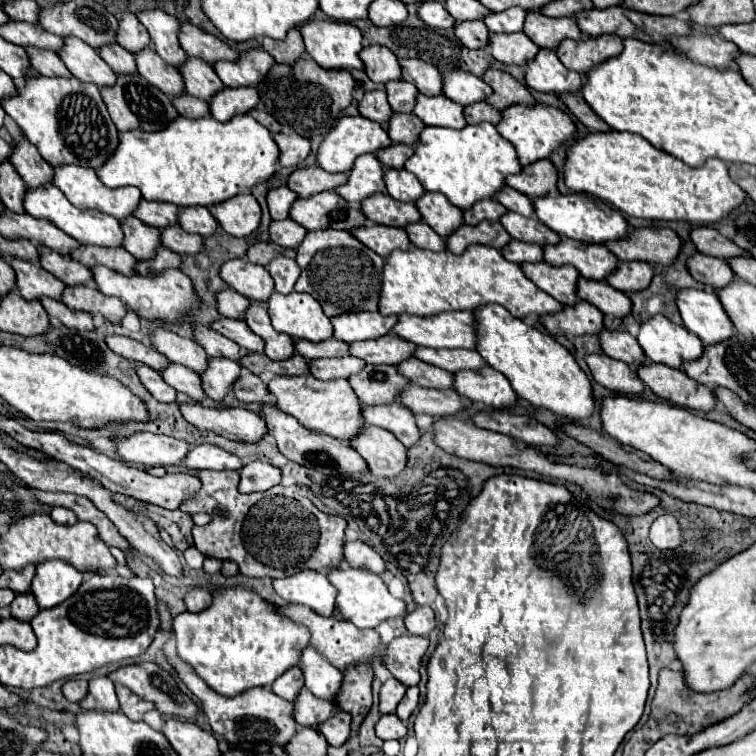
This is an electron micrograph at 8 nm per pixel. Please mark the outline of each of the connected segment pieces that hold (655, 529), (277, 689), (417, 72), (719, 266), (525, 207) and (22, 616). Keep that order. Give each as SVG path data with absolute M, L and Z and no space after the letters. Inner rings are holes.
M670 513L660 515L650 529L650 541L662 549L662 551L674 551L678 547L684 545L686 537L684 537L684 529L678 523L678 519Z
M290 667L284 675L280 675L272 683L272 691L286 701L294 701L294 695L298 695L302 685L304 685L302 683L302 671L298 667Z
M398 59L402 67L402 79L416 85L422 95L440 95L442 93L442 75L436 67L422 63L420 59Z
M694 253L692 257L688 257L686 267L696 281L700 281L712 289L720 289L734 279L734 273L728 269L726 261L704 255L704 253Z
M504 185L500 191L496 191L494 199L496 199L498 203L502 203L508 211L516 211L516 213L520 213L520 215L524 215L524 217L534 217L532 201L530 201L526 195L518 193L516 189L510 189L510 187Z
M18 593L16 599L10 603L10 613L20 621L28 621L30 617L34 617L38 613L38 609L40 607L32 593Z

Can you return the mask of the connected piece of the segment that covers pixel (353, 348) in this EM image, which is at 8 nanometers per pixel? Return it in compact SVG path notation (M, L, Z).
M382 335L362 343L350 343L350 355L370 365L396 365L404 359L410 359L414 349L414 343L408 343L396 335Z

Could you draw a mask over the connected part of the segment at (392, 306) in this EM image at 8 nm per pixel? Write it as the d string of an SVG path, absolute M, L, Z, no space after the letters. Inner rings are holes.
M470 245L462 255L450 251L426 251L410 247L408 251L396 249L384 259L382 269L382 289L378 311L382 315L436 315L442 311L474 311L478 305L498 303L506 307L512 315L524 319L526 315L546 315L556 313L562 305L540 291L520 269L520 265L506 261L498 249L488 245Z

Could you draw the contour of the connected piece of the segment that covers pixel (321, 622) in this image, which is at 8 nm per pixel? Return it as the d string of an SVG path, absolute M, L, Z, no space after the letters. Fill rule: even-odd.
M286 605L286 607L278 607L278 611L286 617L290 617L292 621L306 625L310 635L312 635L310 645L314 645L340 671L344 671L348 665L358 665L360 661L364 661L372 653L378 653L380 659L384 655L386 645L382 643L380 635L374 629L358 629L352 623L346 623L346 619L322 617L322 615L314 613L310 607L304 607L304 605Z

